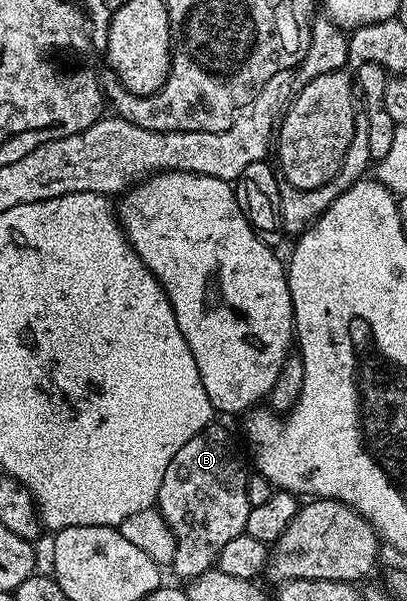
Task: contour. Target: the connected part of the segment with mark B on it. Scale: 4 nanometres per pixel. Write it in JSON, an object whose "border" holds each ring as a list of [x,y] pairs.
{"border":[[[210,425],[201,431],[167,465],[163,485],[159,485],[156,508],[175,537],[175,557],[171,570],[183,581],[197,579],[216,564],[219,553],[231,537],[243,534],[249,502],[247,481],[250,472],[225,427]]]}

